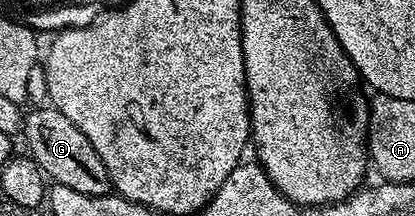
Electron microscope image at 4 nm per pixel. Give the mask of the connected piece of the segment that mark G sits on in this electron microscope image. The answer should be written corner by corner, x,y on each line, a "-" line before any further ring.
34,106
22,117
20,136
26,139
28,155
38,163
38,169
47,181
69,186
80,194
89,196
111,195
110,175
96,154
96,146
84,138
84,130
70,119
64,118
60,110
53,106

